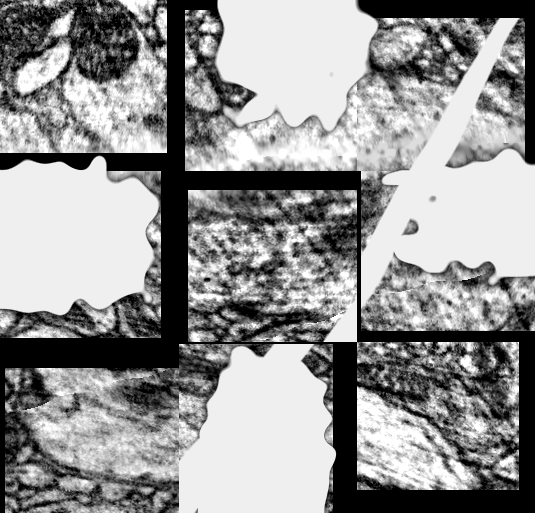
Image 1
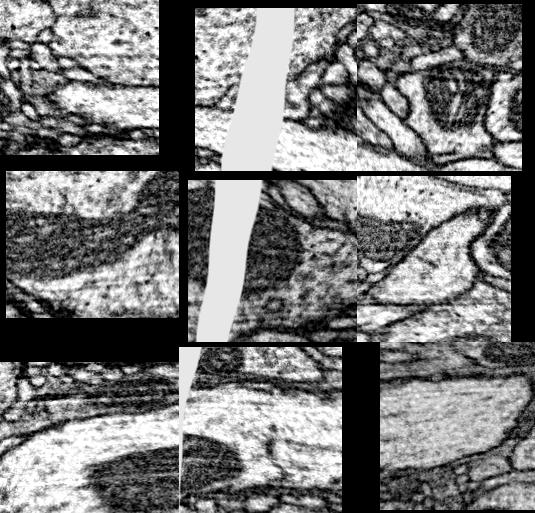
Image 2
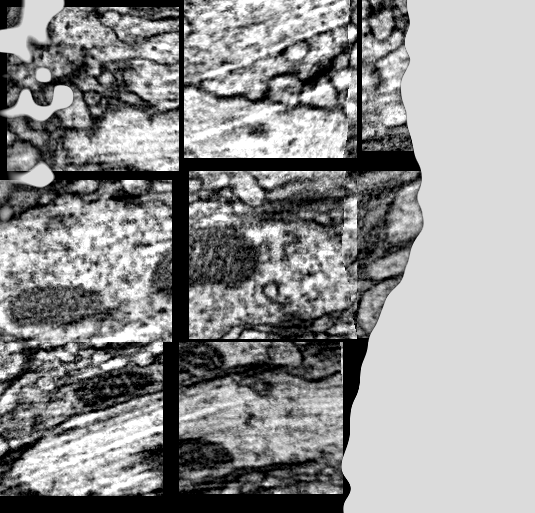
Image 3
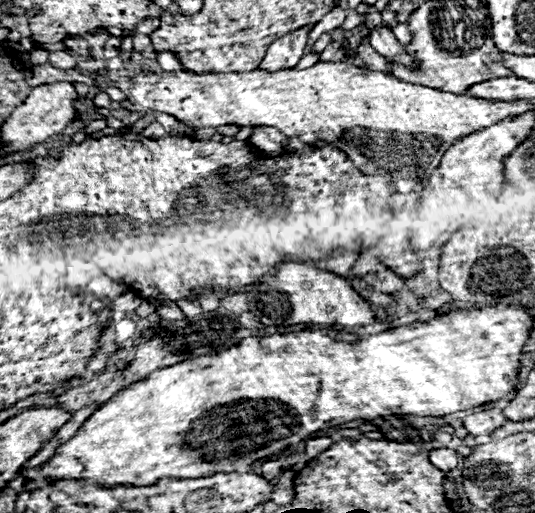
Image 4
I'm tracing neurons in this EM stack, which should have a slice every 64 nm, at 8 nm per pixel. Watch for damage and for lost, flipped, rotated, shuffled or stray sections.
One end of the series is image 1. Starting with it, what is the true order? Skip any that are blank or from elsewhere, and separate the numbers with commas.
1, 3, 4, 2

